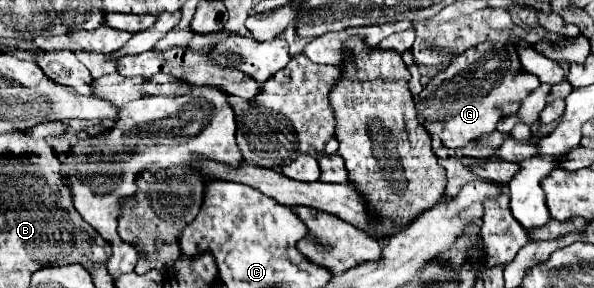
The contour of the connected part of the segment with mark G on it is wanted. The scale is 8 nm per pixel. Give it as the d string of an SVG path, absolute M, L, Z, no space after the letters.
M481 43L473 49L467 49L465 53L457 55L445 69L441 69L419 93L417 117L421 119L421 125L431 135L437 135L445 147L463 147L469 141L487 137L489 133L495 131L495 125L501 121L499 107L511 101L521 103L539 85L535 75L529 75L529 73L517 75L519 69L521 69L521 63L519 63L517 51L509 43Z

